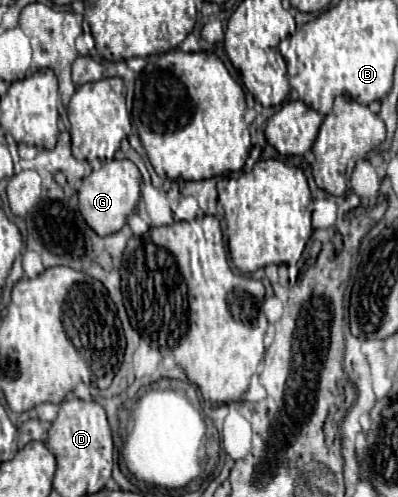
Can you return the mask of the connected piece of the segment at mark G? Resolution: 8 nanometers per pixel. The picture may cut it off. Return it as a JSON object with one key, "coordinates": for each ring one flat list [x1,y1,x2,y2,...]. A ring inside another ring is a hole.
{"coordinates":[[114,159,102,165,98,171,92,171,82,179,78,189,79,211,84,221,102,237,118,233,126,225,128,215,136,211,136,201,140,199,140,183,140,171,128,159]]}

